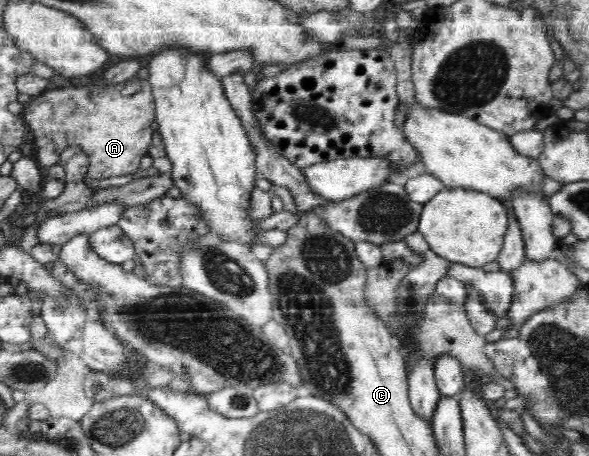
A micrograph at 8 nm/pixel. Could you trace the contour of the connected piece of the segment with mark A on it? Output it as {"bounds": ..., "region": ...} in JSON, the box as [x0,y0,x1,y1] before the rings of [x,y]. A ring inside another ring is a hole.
{"bounds":[23,78,156,180],"region":[[[131,78],[122,83],[112,83],[107,88],[95,84],[67,86],[67,88],[50,88],[42,95],[32,97],[31,104],[23,108],[23,118],[33,130],[35,150],[33,158],[46,171],[59,162],[59,155],[71,145],[80,146],[89,157],[85,178],[99,180],[111,176],[131,176],[138,168],[143,156],[148,155],[154,132],[151,124],[156,120],[154,96],[145,80]]]}

